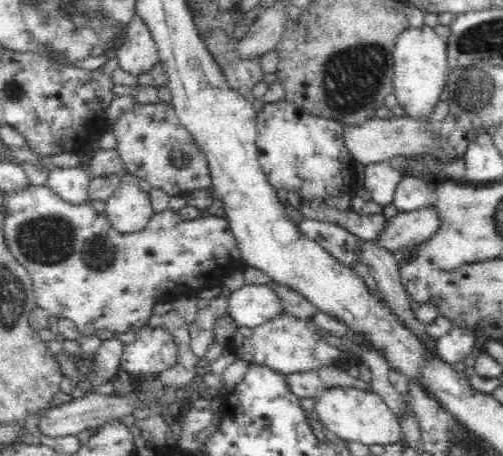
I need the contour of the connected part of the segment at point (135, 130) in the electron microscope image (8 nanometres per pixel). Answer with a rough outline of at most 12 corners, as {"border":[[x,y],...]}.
{"border":[[169,102],[111,129],[129,174],[169,197],[211,189],[203,151]]}

